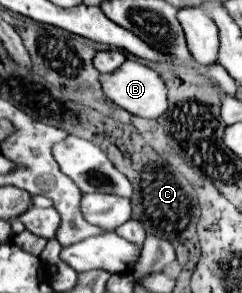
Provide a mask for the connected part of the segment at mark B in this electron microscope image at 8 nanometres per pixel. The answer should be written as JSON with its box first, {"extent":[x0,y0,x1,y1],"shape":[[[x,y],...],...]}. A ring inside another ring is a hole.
{"extent":[100,60,168,118],"shape":[[[126,60],[118,70],[110,72],[110,74],[102,74],[100,76],[104,94],[118,104],[120,108],[128,110],[134,116],[142,116],[142,118],[158,118],[166,112],[168,108],[168,88],[164,84],[164,80],[158,76],[158,72],[154,72],[152,68],[136,62],[136,60]]]}

